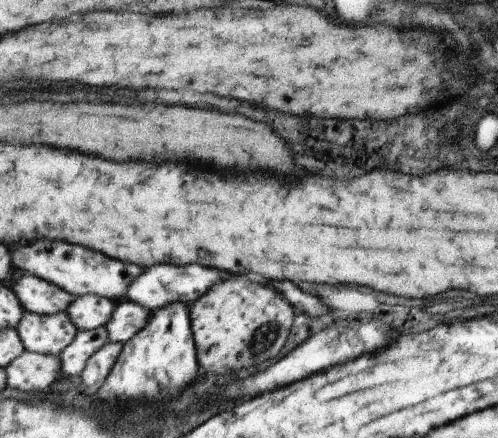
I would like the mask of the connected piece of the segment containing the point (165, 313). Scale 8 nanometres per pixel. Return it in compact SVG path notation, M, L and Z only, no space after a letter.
M172 303L151 312L148 324L125 342L106 382L98 390L98 400L128 408L130 400L156 402L178 398L178 394L196 380L198 359L189 310L184 303Z

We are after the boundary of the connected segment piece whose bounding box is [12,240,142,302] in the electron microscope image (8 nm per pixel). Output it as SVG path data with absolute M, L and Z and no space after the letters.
M40 240L40 242L34 242L32 246L18 248L12 254L12 260L14 268L20 275L22 273L34 275L55 284L73 294L74 297L98 295L116 302L124 300L129 284L137 279L136 276L142 274L142 268L136 264L124 264L82 246L72 246L64 242L48 242L48 240Z

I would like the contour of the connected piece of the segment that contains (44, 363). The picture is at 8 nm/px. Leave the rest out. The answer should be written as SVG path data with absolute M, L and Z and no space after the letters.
M24 351L6 368L7 386L24 392L44 392L63 374L60 360L54 355Z

